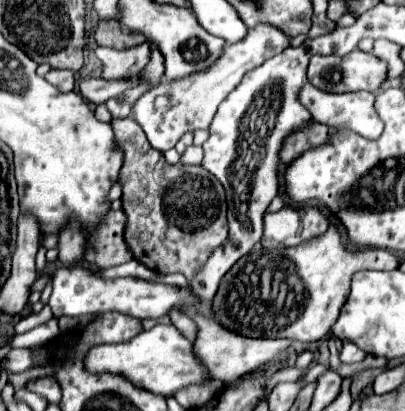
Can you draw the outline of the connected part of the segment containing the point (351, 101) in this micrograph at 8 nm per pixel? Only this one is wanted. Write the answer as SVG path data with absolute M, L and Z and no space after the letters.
M306 84L300 92L300 102L312 112L314 120L332 128L352 130L364 138L376 138L382 132L382 120L376 116L374 110L374 94L370 92L352 92L352 94L330 94L312 84Z

